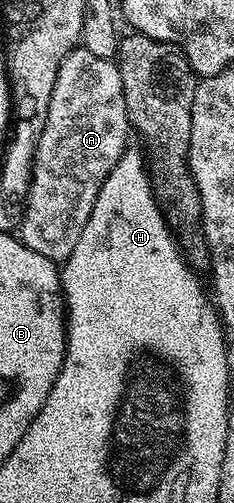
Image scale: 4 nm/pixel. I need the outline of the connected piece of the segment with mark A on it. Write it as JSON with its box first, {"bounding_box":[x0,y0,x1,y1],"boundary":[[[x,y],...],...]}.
{"bounding_box":[18,45,130,264],"boundary":[[[83,45],[75,47],[58,69],[54,93],[50,93],[46,125],[36,139],[32,184],[18,228],[20,242],[34,249],[34,253],[42,253],[42,257],[46,257],[50,262],[63,264],[64,260],[70,257],[70,253],[74,253],[74,245],[78,245],[78,237],[82,237],[86,221],[90,221],[94,201],[98,201],[98,193],[110,169],[114,169],[114,165],[129,146],[128,135],[130,136],[130,124],[119,66],[111,59],[95,56]]]}

